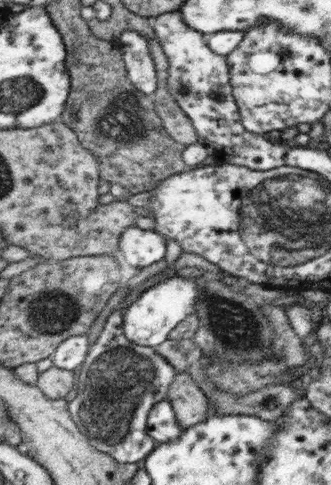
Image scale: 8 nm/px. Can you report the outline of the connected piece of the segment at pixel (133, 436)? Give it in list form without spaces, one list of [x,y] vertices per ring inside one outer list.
[[[126,297],[110,313],[100,331],[98,340],[90,346],[78,375],[77,395],[69,402],[69,412],[74,423],[90,438],[98,451],[106,452],[120,463],[136,463],[146,459],[155,450],[156,441],[149,434],[148,419],[154,406],[162,401],[168,401],[168,391],[177,379],[177,369],[164,356],[155,354],[154,348],[140,347],[124,335],[124,307]]]

